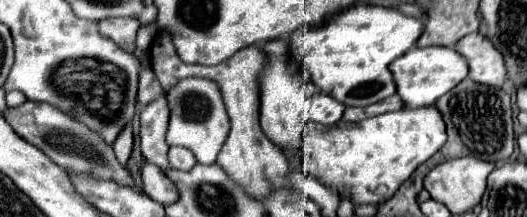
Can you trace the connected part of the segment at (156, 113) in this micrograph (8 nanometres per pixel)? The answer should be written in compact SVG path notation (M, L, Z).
M164 96L150 102L140 112L142 156L146 162L154 162L160 168L168 168L168 144L166 144L168 114L170 110Z

